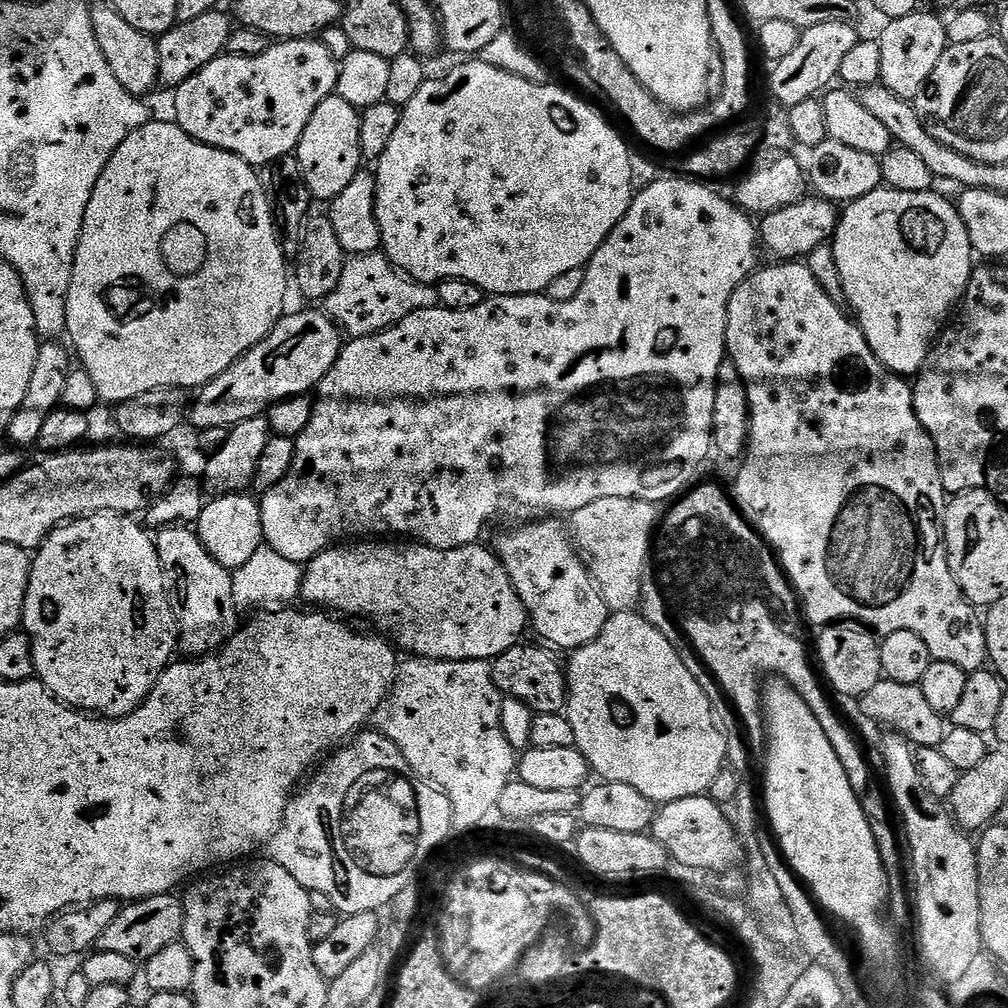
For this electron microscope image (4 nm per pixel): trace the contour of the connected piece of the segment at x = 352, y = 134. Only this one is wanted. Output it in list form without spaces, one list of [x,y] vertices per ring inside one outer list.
[[[338,95],[327,96],[314,110],[310,122],[306,122],[306,130],[302,130],[302,138],[294,153],[300,163],[300,173],[309,192],[317,201],[330,202],[350,182],[354,182],[354,174],[362,170],[362,157],[358,146],[358,130],[360,129],[360,112],[350,102]]]

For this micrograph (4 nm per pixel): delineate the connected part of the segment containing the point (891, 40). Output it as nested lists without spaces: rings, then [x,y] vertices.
[[[918,10],[906,18],[887,21],[880,36],[878,35],[882,56],[881,81],[903,100],[915,101],[924,91],[930,74],[934,74],[934,66],[938,66],[938,58],[942,58],[949,46],[948,35],[944,29],[945,21],[939,20],[932,12],[924,11]]]

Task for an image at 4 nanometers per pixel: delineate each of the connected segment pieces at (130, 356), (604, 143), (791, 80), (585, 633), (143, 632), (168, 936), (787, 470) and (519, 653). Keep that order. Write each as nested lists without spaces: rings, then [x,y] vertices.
[[[149,122],[141,126],[138,130],[131,132],[126,138],[126,142],[122,142],[122,146],[118,146],[118,150],[114,150],[110,162],[106,162],[106,170],[102,170],[102,178],[98,178],[98,186],[94,186],[94,190],[90,194],[90,206],[86,206],[86,218],[82,222],[82,234],[78,238],[78,250],[74,254],[70,294],[66,294],[67,339],[72,339],[73,345],[71,344],[71,347],[74,349],[79,363],[87,370],[90,374],[90,378],[94,381],[94,390],[96,391],[97,397],[99,397],[103,403],[105,400],[109,406],[121,404],[130,398],[138,398],[138,394],[146,394],[150,390],[158,390],[159,388],[199,390],[204,387],[205,384],[218,378],[220,374],[230,370],[230,368],[234,366],[240,358],[246,355],[252,347],[256,347],[257,344],[262,343],[263,339],[274,330],[275,324],[285,315],[286,308],[284,308],[284,299],[288,296],[288,284],[290,288],[290,264],[289,261],[288,264],[284,261],[284,259],[286,259],[286,253],[281,237],[278,235],[278,229],[274,219],[274,208],[273,205],[269,204],[266,198],[257,169],[253,167],[253,165],[246,163],[242,158],[238,158],[226,150],[218,150],[214,146],[198,142],[193,136],[183,132],[180,125],[175,122],[169,122],[169,124],[156,123],[157,122]]]
[[[479,58],[469,60],[472,60],[469,64],[458,65],[449,76],[441,80],[425,79],[422,90],[418,90],[418,94],[414,94],[414,98],[403,105],[398,130],[394,130],[390,146],[386,146],[386,154],[375,161],[376,217],[380,227],[380,246],[383,255],[388,257],[395,268],[422,284],[436,286],[441,280],[462,278],[466,282],[474,282],[474,286],[479,288],[499,290],[504,294],[544,294],[554,278],[559,278],[569,270],[587,268],[614,226],[622,222],[634,195],[631,180],[633,153],[628,150],[627,142],[587,104],[589,101],[575,91],[572,93],[564,88],[555,88],[552,82],[526,82],[526,78],[498,70]]]
[[[843,20],[822,22],[822,26],[803,29],[798,46],[794,46],[793,52],[787,58],[775,61],[771,99],[787,109],[798,106],[798,102],[817,99],[833,83],[831,80],[835,81],[839,77],[842,61],[846,54],[850,54],[850,50],[854,50],[858,39],[854,25],[855,23]]]
[[[556,518],[521,523],[494,544],[494,551],[504,564],[506,574],[510,574],[518,598],[522,598],[531,631],[536,631],[541,636],[539,639],[553,649],[575,650],[602,634],[610,613],[600,587],[576,551],[569,529],[560,523]]]
[[[93,512],[91,516],[81,516],[53,528],[44,543],[35,549],[31,557],[32,573],[28,579],[28,589],[24,599],[23,631],[27,632],[32,643],[34,654],[35,679],[39,680],[49,694],[62,704],[89,714],[105,718],[128,716],[137,706],[144,703],[158,682],[160,675],[168,667],[172,656],[178,652],[178,629],[176,615],[172,612],[172,603],[168,600],[168,587],[164,584],[164,571],[160,565],[160,555],[156,549],[156,541],[149,529],[136,518],[119,512]]]
[[[167,892],[151,896],[145,900],[134,900],[123,905],[116,917],[108,920],[102,938],[98,938],[95,947],[102,952],[122,954],[134,962],[143,962],[154,958],[158,950],[177,943],[184,934],[184,901],[179,895]]]
[[[776,262],[773,265],[773,268],[761,267],[745,278],[734,290],[728,307],[726,356],[734,362],[740,379],[748,387],[750,414],[748,447],[739,465],[740,473],[736,476],[736,507],[740,509],[741,516],[768,541],[773,553],[778,557],[809,625],[827,626],[833,622],[859,622],[875,630],[881,637],[894,634],[898,630],[910,630],[918,634],[922,642],[926,642],[926,650],[930,650],[933,660],[954,662],[954,666],[962,666],[962,670],[969,674],[981,671],[989,663],[984,622],[977,609],[962,594],[948,565],[948,549],[944,546],[942,527],[946,493],[940,477],[940,463],[936,461],[936,447],[928,437],[922,422],[918,422],[918,414],[914,410],[912,384],[905,377],[884,368],[874,350],[867,344],[860,325],[851,315],[848,317],[839,308],[840,304],[822,288],[807,263]]]
[[[521,642],[497,656],[491,661],[492,677],[501,697],[524,702],[532,713],[563,713],[568,702],[568,677],[565,665],[556,657],[559,655],[551,647],[536,644]]]

